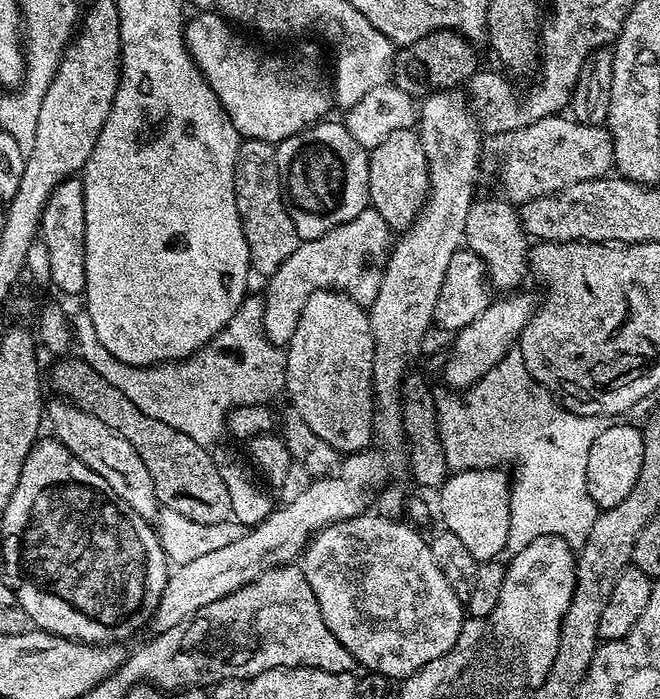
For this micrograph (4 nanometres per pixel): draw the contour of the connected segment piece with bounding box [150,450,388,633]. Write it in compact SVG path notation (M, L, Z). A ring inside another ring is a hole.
M372 451L345 455L332 475L313 479L312 484L306 486L305 492L294 498L294 502L273 507L272 513L263 522L251 525L230 546L211 551L185 564L175 565L168 573L166 588L162 590L162 598L152 615L151 631L157 633L170 630L170 626L178 626L178 622L202 610L202 606L210 606L210 602L218 602L226 594L257 580L263 572L291 565L304 552L315 533L332 523L352 519L363 513L369 507L368 495L372 488L381 489L388 476L388 468L379 456L381 453Z

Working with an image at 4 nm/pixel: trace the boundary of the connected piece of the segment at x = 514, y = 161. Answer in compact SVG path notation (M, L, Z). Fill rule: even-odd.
M564 114L542 118L536 124L493 136L486 148L504 160L500 180L508 187L506 196L512 202L545 196L574 182L607 177L613 167L612 135L607 127L580 124Z

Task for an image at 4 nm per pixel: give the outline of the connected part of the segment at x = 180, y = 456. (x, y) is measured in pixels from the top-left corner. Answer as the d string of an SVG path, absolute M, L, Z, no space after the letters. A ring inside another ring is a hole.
M73 358L57 359L52 368L52 384L63 399L76 407L86 410L86 414L94 414L98 422L106 422L113 428L146 462L146 470L150 470L150 478L154 482L154 494L159 507L170 507L175 513L190 518L191 522L220 523L232 515L230 493L227 492L222 478L218 475L218 466L214 466L212 453L207 447L199 445L190 438L190 434L182 434L182 430L174 430L174 426L166 426L166 422L158 422L158 418L150 418L150 414L142 414L118 386L106 382L94 366L85 360Z

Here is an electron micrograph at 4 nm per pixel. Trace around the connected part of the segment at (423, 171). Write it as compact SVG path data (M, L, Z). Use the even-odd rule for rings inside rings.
M412 128L394 130L394 134L371 149L368 158L368 198L371 208L382 214L389 229L403 230L416 221L420 207L428 198L428 164L420 133Z

